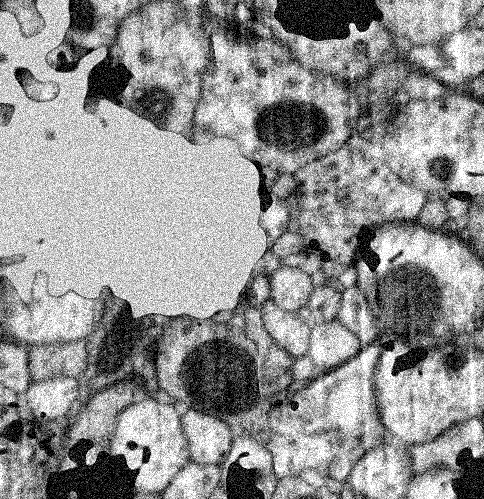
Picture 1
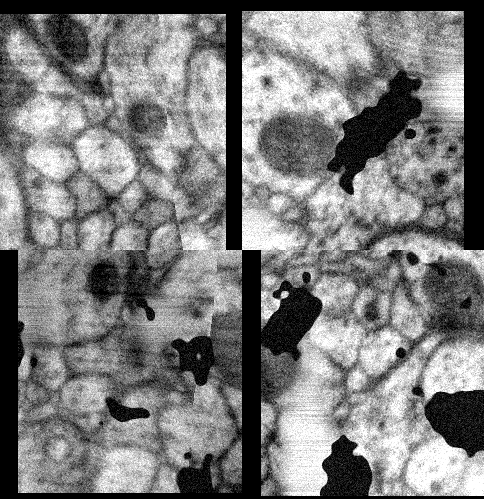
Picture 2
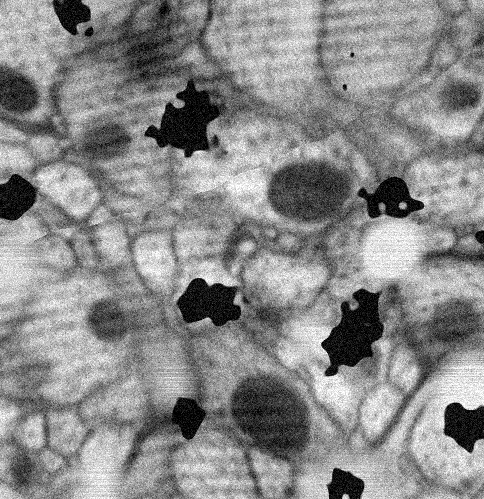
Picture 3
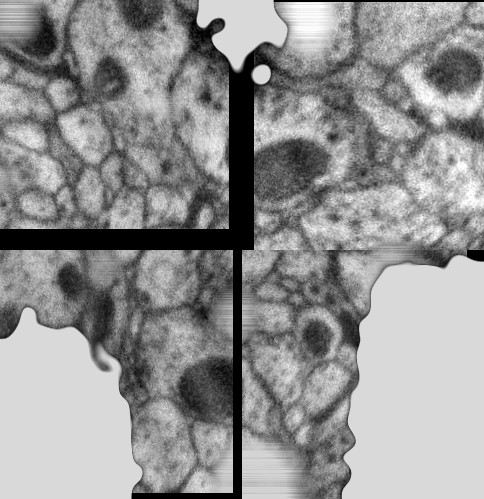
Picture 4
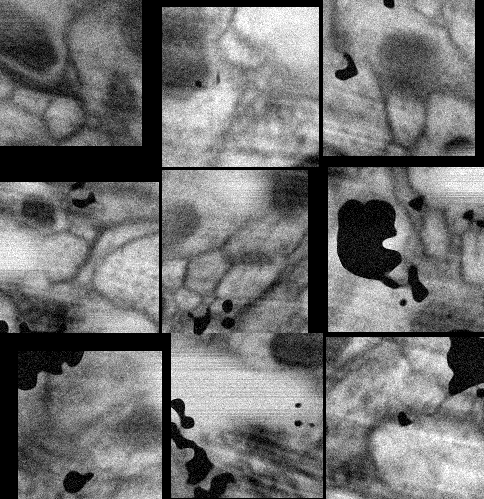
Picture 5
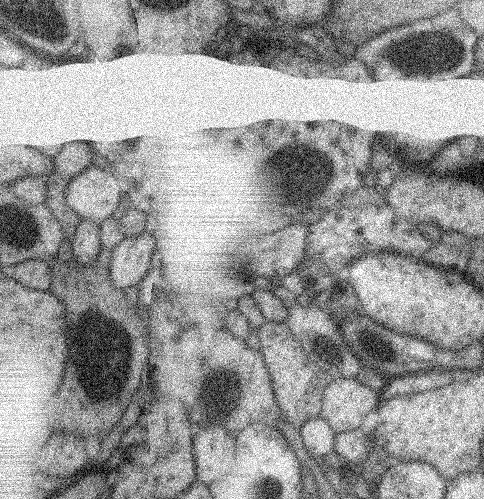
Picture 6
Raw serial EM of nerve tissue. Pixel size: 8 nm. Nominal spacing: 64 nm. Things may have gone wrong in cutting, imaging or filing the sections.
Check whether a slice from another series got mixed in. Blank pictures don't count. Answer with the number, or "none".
none

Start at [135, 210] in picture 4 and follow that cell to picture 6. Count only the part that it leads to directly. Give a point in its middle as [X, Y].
[133, 258]

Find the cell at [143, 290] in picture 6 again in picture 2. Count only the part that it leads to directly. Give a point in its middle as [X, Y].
[207, 270]

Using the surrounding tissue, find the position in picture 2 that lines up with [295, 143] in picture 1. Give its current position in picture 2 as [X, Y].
[304, 166]

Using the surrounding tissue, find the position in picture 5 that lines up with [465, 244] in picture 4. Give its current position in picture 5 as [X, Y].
[466, 410]

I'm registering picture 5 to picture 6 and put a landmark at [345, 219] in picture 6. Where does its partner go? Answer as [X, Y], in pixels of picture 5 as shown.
[362, 379]

